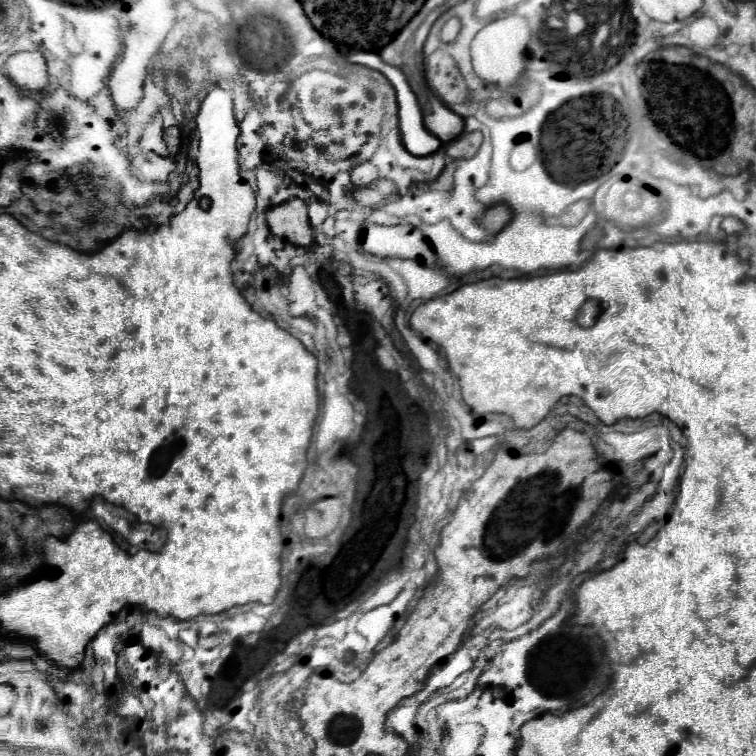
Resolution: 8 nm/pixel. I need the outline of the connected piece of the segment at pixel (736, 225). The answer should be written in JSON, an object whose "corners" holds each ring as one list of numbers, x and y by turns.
{"corners":[[723,218,721,224,723,224,725,234,743,234,743,230,745,230,743,222,737,218]]}

